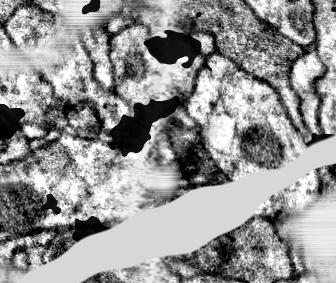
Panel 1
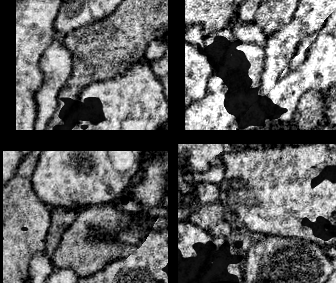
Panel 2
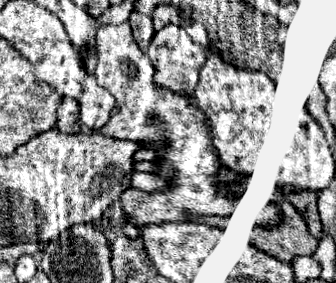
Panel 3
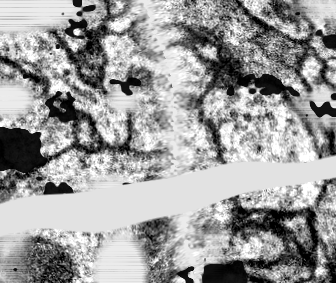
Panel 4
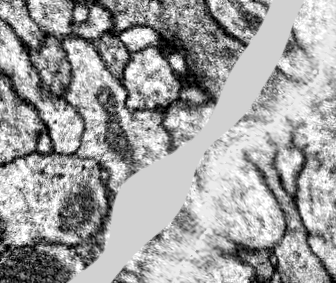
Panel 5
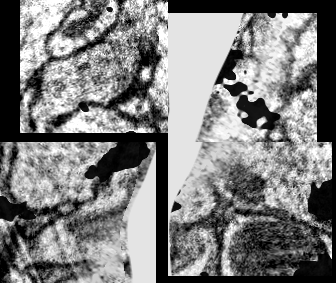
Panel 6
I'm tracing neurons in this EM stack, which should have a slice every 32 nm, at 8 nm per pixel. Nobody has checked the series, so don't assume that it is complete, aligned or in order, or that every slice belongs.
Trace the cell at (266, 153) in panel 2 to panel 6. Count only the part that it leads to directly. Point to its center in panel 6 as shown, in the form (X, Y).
(295, 170)

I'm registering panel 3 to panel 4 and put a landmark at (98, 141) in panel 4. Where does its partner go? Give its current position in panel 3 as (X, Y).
(78, 124)

